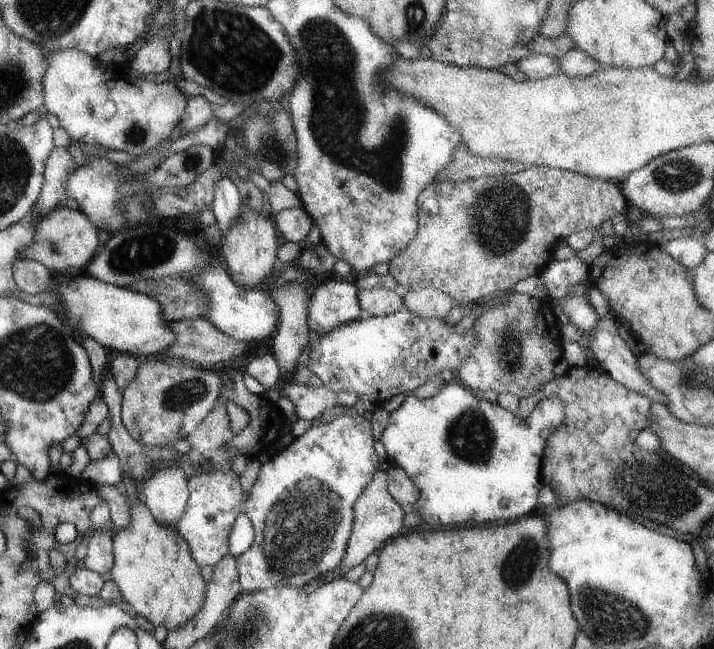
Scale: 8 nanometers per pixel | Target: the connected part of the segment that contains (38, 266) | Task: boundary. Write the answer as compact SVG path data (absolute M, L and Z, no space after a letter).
M17 258L11 264L11 276L19 292L35 295L45 290L52 275L43 264L36 260Z

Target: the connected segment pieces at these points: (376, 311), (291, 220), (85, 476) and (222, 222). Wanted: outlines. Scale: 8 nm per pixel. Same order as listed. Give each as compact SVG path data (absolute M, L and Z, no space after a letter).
M367 288L367 290L357 290L357 304L361 310L360 318L383 316L402 308L403 298L388 288Z
M302 208L283 209L271 216L277 233L284 241L295 243L307 238L312 220Z
M109 450L109 454L105 458L89 459L78 478L83 482L91 482L96 485L118 486L121 480L121 468L117 454L113 454L113 450Z
M223 176L223 178L215 184L213 200L210 206L221 239L225 238L225 232L229 230L229 226L231 226L233 222L237 222L235 218L237 218L237 214L239 214L241 205L241 197L239 196L237 187L228 176Z

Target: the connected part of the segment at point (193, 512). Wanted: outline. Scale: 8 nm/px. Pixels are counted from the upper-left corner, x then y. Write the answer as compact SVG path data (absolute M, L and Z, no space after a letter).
M206 462L203 470L199 474L193 474L186 485L187 504L173 527L187 543L191 558L197 566L215 566L228 553L230 528L244 501L240 491L239 471L221 472Z

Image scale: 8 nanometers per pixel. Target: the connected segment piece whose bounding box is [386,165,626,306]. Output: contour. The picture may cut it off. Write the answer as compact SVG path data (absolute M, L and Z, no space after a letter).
M525 166L523 170L515 172L513 174L505 174L503 176L487 176L487 178L475 178L470 181L463 182L433 182L431 181L421 192L417 195L417 228L413 240L405 246L395 258L387 263L389 274L399 286L403 288L402 294L406 290L417 290L423 287L433 287L443 292L443 294L449 294L453 300L461 305L471 303L481 303L485 299L490 297L505 294L511 291L517 281L524 278L540 274L544 269L544 266L552 260L552 255L560 243L564 242L564 239L570 234L579 231L594 231L598 229L600 224L603 224L605 220L611 220L619 213L623 213L625 209L624 194L620 191L618 184L601 180L601 178L591 178L583 176L582 174L569 172L563 169L549 168L544 166Z

